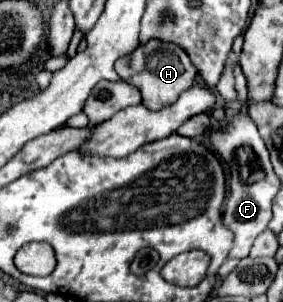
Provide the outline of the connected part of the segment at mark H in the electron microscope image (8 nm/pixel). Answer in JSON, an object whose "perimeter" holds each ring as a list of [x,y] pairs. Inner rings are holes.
{"perimeter":[[[149,40],[145,44],[139,44],[129,56],[121,56],[117,60],[115,68],[117,68],[117,74],[125,82],[139,88],[139,92],[143,96],[143,104],[149,110],[161,110],[161,108],[177,102],[181,92],[191,88],[193,80],[197,76],[197,68],[191,64],[187,52],[181,46],[177,46],[173,42],[163,42],[163,40]]]}

